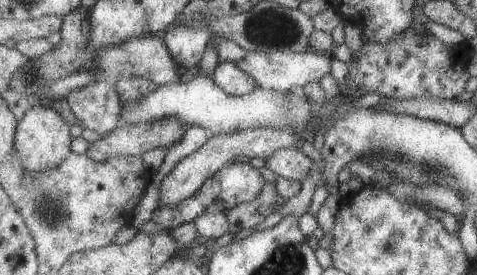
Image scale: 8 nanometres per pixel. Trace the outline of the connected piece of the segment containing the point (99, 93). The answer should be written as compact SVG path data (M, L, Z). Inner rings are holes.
M104 79L73 91L69 103L77 119L83 123L82 129L91 129L104 137L120 125L123 101L116 86Z

